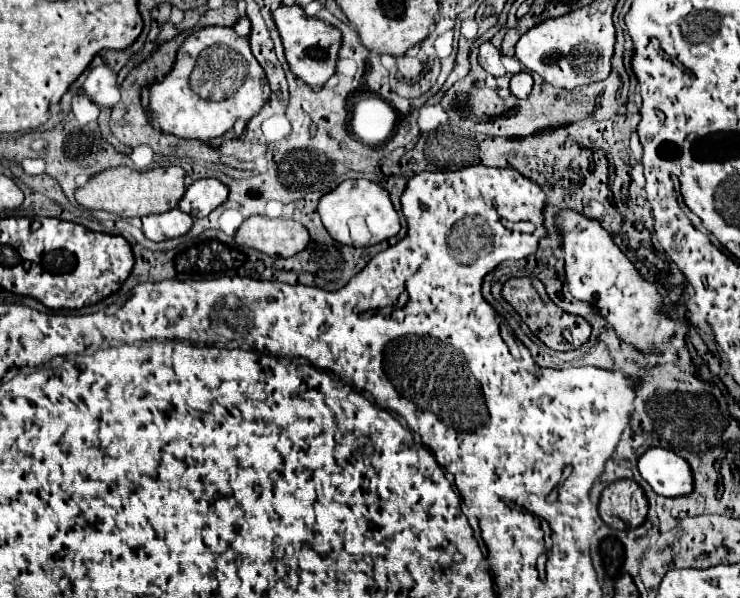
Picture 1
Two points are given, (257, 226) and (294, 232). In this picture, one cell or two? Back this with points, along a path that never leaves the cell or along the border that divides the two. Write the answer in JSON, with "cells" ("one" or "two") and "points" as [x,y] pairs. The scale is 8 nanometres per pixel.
{"cells":"one","points":[[275,231]]}

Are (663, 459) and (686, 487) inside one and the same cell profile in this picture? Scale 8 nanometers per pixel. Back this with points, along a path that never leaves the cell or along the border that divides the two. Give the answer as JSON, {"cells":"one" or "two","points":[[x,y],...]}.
{"cells":"one","points":[[682,489]]}

